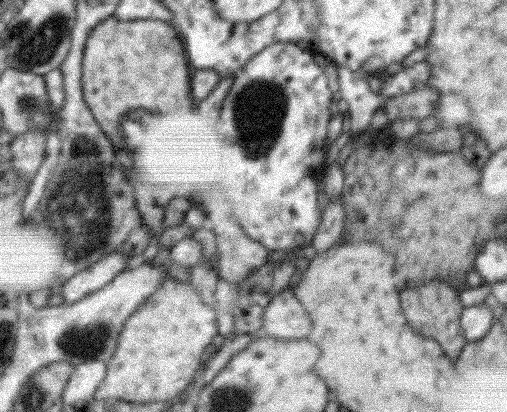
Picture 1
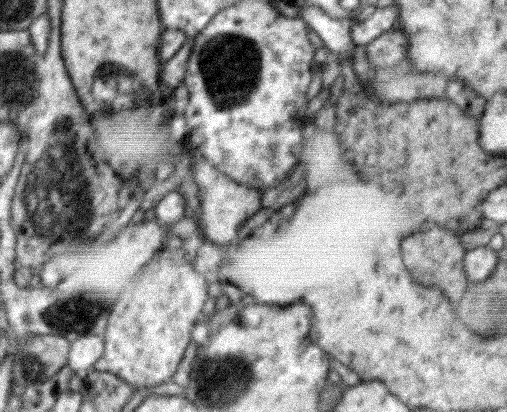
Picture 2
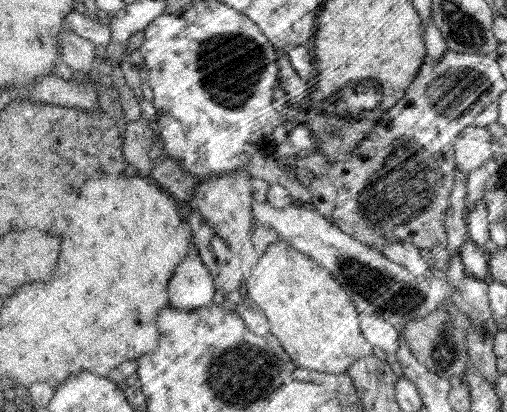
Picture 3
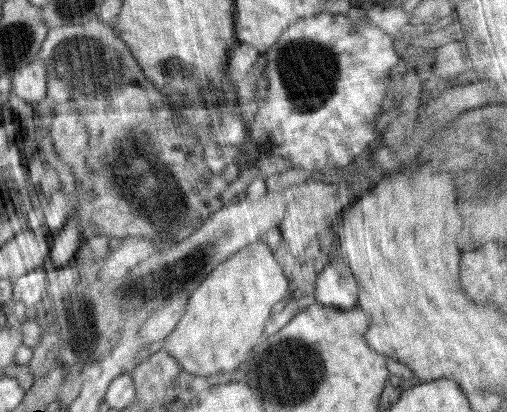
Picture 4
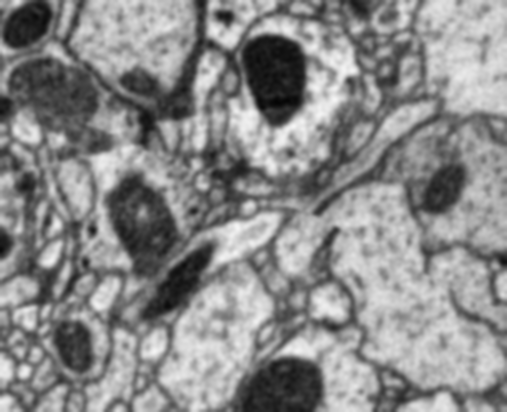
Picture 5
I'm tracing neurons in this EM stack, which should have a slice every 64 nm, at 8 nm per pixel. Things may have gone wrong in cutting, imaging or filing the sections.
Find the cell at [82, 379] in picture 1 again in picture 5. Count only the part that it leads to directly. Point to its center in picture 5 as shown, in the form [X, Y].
[153, 347]

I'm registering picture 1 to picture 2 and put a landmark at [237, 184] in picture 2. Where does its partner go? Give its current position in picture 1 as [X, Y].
[252, 238]

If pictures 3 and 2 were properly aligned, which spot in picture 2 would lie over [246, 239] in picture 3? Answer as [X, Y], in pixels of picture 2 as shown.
[208, 242]

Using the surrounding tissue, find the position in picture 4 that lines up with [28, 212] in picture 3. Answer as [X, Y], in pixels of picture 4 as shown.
[499, 223]

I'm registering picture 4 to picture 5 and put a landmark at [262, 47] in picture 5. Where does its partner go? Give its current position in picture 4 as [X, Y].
[294, 47]

